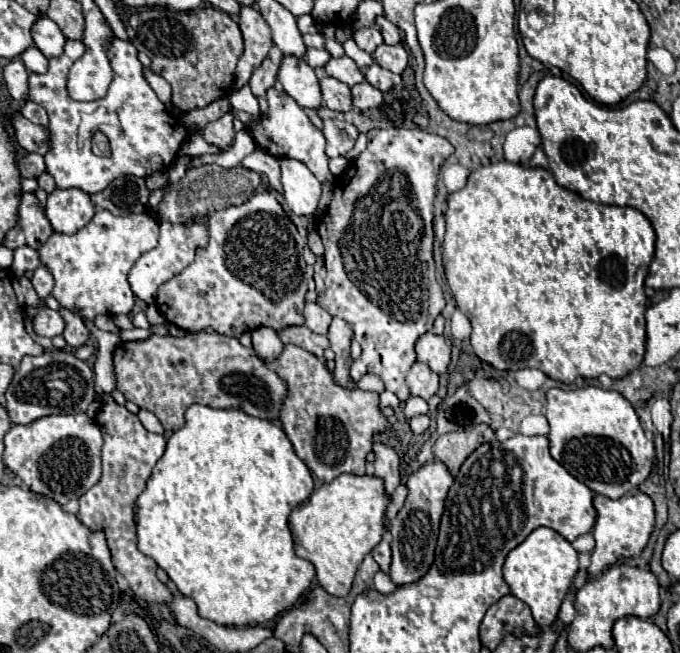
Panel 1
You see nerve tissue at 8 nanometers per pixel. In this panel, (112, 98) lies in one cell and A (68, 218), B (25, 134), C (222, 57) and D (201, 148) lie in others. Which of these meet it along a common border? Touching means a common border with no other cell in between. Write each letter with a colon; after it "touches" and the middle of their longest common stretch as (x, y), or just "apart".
A: touches (76, 188)
B: touches (48, 141)
C: touches (133, 45)
D: touches (182, 143)

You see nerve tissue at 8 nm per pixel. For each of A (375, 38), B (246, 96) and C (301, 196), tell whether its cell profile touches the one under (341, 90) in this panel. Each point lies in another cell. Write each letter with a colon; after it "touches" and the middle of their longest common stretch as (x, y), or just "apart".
A: apart
B: apart
C: apart

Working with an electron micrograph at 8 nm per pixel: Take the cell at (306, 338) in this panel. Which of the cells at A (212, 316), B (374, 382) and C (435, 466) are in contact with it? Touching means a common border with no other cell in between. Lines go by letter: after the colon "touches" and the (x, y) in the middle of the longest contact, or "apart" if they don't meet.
A: touches (289, 326)
B: apart
C: apart

